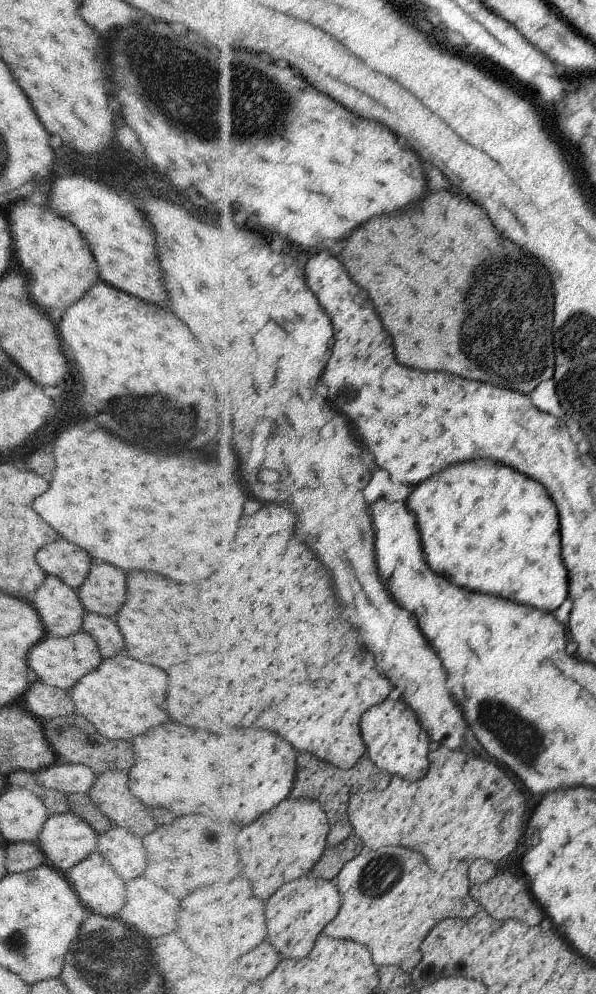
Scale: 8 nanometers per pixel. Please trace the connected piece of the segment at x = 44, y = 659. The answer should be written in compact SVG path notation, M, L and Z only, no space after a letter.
M82 631L69 638L56 639L47 636L27 657L27 666L36 672L38 680L43 684L70 690L82 679L82 676L95 670L102 662L96 640Z

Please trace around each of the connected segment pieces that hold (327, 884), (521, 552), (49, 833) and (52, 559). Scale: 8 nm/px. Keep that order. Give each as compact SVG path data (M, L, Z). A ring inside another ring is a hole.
M312 875L289 882L268 900L266 914L269 924L268 940L286 959L302 960L312 954L318 939L327 926L338 918L344 906L343 893L339 883L319 879Z
M488 460L458 464L424 482L410 498L420 516L428 562L472 592L504 596L554 612L568 598L568 572L560 556L556 506L544 486Z
M51 813L36 843L47 858L47 863L66 875L70 868L76 867L76 864L97 851L98 838L91 826L73 813Z
M62 538L41 548L35 559L47 575L59 576L75 590L84 584L95 561L80 546Z

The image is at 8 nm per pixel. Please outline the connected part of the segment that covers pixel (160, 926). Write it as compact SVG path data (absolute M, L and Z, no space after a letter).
M137 877L125 882L126 899L118 919L125 925L136 928L148 940L156 940L162 936L175 933L179 918L179 898L174 897L164 888L158 887L145 877Z

